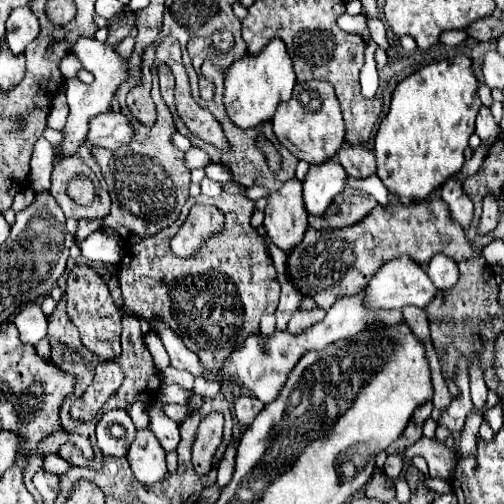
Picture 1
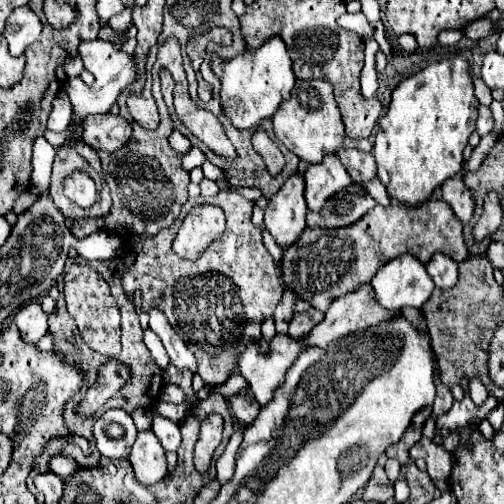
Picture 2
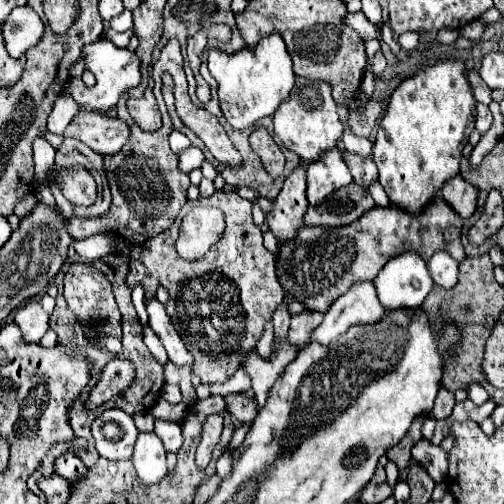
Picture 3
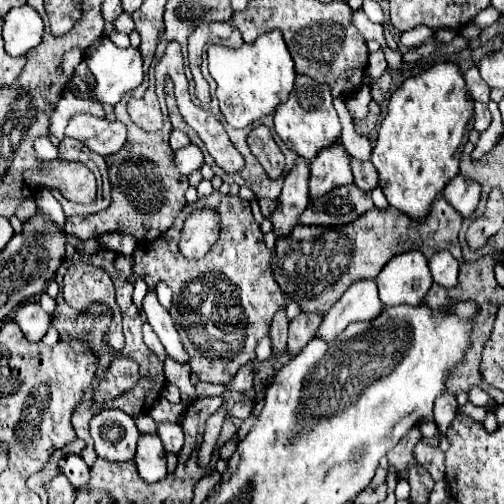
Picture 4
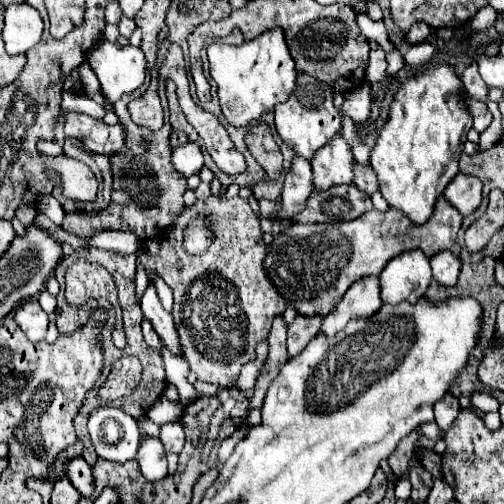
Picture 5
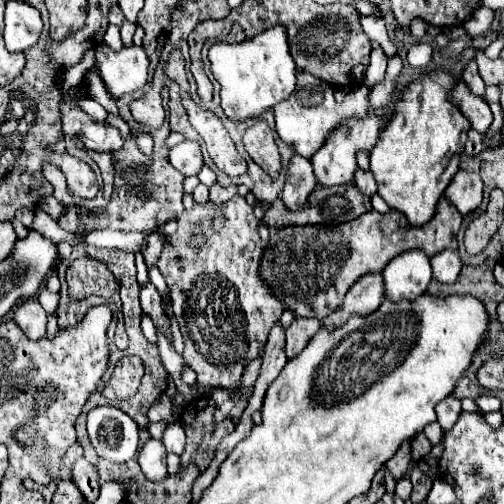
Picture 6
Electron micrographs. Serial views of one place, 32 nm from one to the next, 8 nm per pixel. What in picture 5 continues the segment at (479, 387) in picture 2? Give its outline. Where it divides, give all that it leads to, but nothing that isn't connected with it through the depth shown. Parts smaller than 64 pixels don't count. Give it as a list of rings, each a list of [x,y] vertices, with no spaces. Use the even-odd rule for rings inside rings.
[[[474,392],[472,404],[476,408],[480,408],[482,412],[498,412],[498,408],[500,408],[500,402],[488,392]]]

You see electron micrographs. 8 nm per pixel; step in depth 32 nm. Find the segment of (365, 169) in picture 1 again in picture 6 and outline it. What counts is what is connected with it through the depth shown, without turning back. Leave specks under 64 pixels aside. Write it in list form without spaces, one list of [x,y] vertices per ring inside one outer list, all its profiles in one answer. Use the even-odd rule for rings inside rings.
[[[358,170],[356,176],[354,176],[354,186],[364,194],[364,196],[374,196],[376,194],[376,180],[370,172],[362,172]]]

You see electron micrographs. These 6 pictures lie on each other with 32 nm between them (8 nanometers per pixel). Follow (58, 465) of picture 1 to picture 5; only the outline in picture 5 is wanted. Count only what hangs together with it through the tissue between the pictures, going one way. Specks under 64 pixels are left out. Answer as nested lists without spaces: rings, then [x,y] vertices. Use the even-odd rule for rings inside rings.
[[[76,458],[68,464],[68,478],[82,496],[92,498],[92,494],[94,494],[94,472],[92,472],[92,466],[84,458]]]

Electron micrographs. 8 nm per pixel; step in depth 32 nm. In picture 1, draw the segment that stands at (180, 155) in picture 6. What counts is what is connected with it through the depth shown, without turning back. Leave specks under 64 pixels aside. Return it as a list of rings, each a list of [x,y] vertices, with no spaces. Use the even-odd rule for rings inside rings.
[[[190,148],[188,152],[186,152],[186,156],[184,156],[184,164],[186,166],[202,166],[204,168],[204,164],[210,164],[210,158],[200,150],[200,148]]]

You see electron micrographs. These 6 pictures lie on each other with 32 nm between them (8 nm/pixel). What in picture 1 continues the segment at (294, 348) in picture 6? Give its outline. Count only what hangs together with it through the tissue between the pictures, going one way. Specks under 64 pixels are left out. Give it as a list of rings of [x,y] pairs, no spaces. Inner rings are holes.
[[[312,308],[312,310],[308,310],[308,312],[302,312],[302,310],[296,310],[294,312],[294,316],[292,316],[292,320],[290,320],[290,324],[288,324],[288,332],[290,334],[302,334],[304,330],[308,330],[308,328],[312,328],[316,322],[320,322],[324,318],[324,310],[320,310],[320,308]]]

